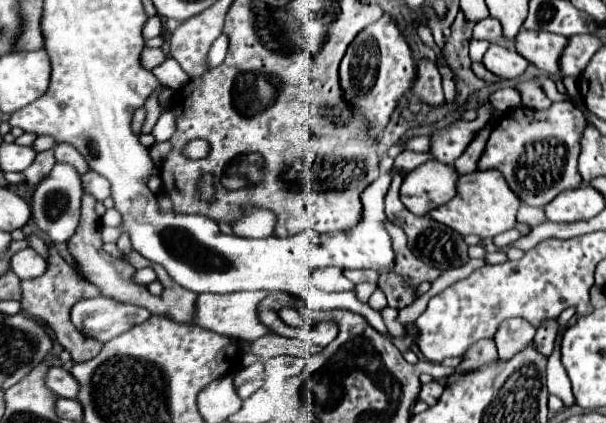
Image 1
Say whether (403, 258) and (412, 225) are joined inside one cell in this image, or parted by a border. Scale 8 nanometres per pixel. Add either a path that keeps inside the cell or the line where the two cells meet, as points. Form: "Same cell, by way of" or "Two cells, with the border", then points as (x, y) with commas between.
Two cells, with the border (387, 219), (400, 226), (403, 233), (406, 233), (407, 245), (416, 258), (425, 262), (428, 266), (433, 266), (441, 271)

